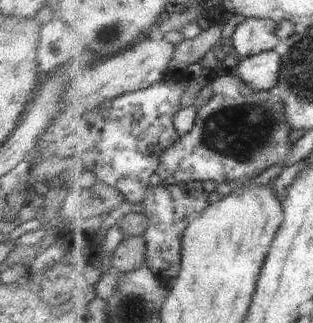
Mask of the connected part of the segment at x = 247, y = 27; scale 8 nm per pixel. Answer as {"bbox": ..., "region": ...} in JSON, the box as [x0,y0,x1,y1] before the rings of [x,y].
{"bbox":[232,17,281,59],"region":[[[255,17],[239,24],[233,34],[232,44],[240,59],[277,50],[281,42],[277,26],[277,20]]]}

